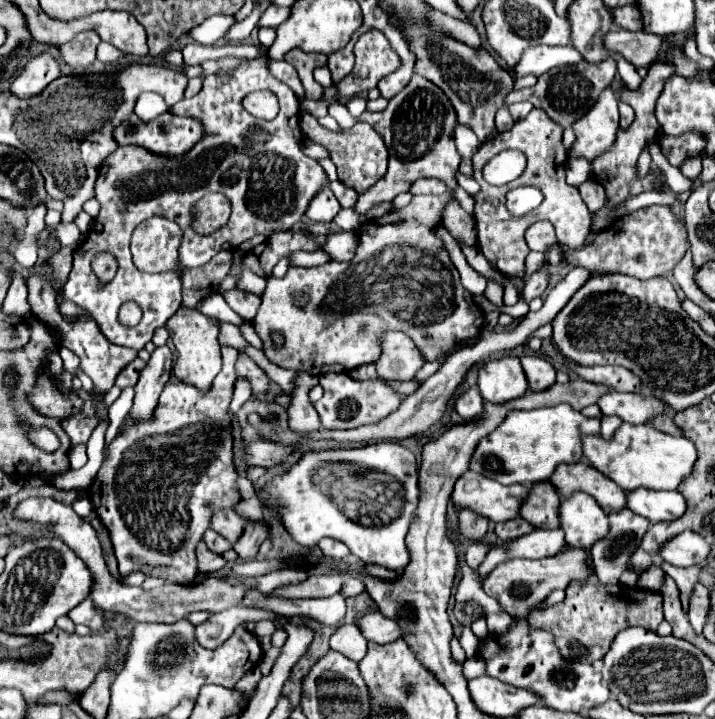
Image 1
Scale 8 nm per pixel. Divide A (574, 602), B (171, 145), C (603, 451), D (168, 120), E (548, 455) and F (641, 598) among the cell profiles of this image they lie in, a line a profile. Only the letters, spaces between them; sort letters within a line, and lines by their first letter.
A F
B D
C
E

